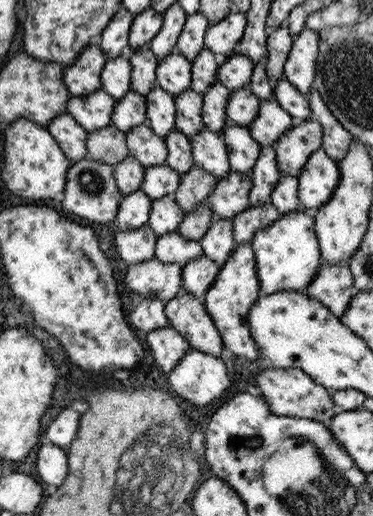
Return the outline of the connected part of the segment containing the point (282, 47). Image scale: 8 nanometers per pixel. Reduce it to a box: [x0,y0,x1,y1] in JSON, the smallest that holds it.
[264,24,292,87]

